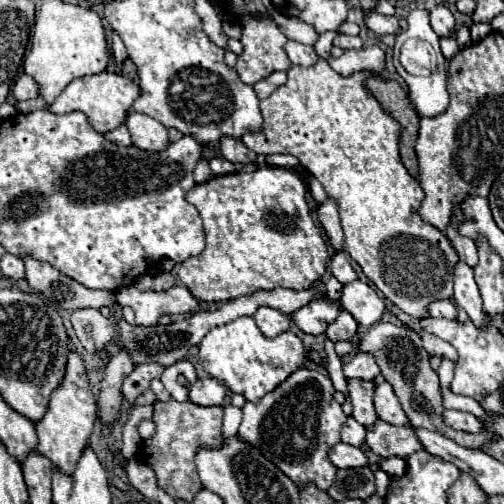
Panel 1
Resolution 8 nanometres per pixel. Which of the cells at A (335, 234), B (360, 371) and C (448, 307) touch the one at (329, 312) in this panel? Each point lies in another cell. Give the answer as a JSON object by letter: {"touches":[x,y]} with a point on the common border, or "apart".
{"A":"apart","B":"apart","C":"apart"}

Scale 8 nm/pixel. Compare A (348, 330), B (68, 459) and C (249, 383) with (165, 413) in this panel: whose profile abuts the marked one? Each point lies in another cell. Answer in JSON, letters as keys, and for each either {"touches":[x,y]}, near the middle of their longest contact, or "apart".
{"A":"apart","B":"apart","C":"apart"}

